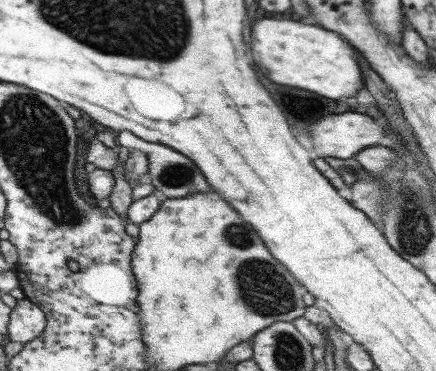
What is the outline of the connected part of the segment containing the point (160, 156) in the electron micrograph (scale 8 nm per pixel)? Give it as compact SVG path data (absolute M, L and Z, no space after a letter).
M155 145L146 156L151 183L168 198L183 198L213 189L197 165L171 146Z

